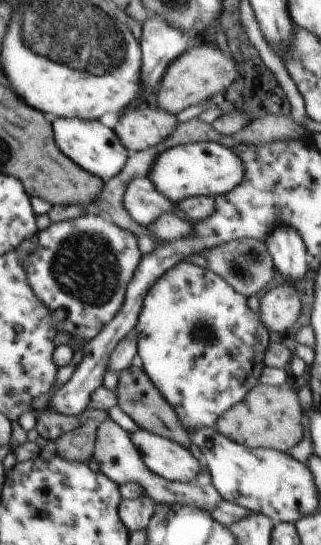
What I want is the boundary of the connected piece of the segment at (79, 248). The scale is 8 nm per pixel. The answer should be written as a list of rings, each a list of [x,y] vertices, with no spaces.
[[[87,212],[78,218],[50,223],[46,229],[37,232],[36,248],[32,248],[32,252],[28,254],[20,254],[26,280],[38,300],[52,312],[65,311],[66,318],[56,326],[56,332],[66,333],[72,338],[69,346],[74,352],[82,352],[86,342],[96,338],[100,330],[108,324],[110,317],[120,312],[126,298],[126,287],[141,258],[136,234],[120,228],[102,216]]]

